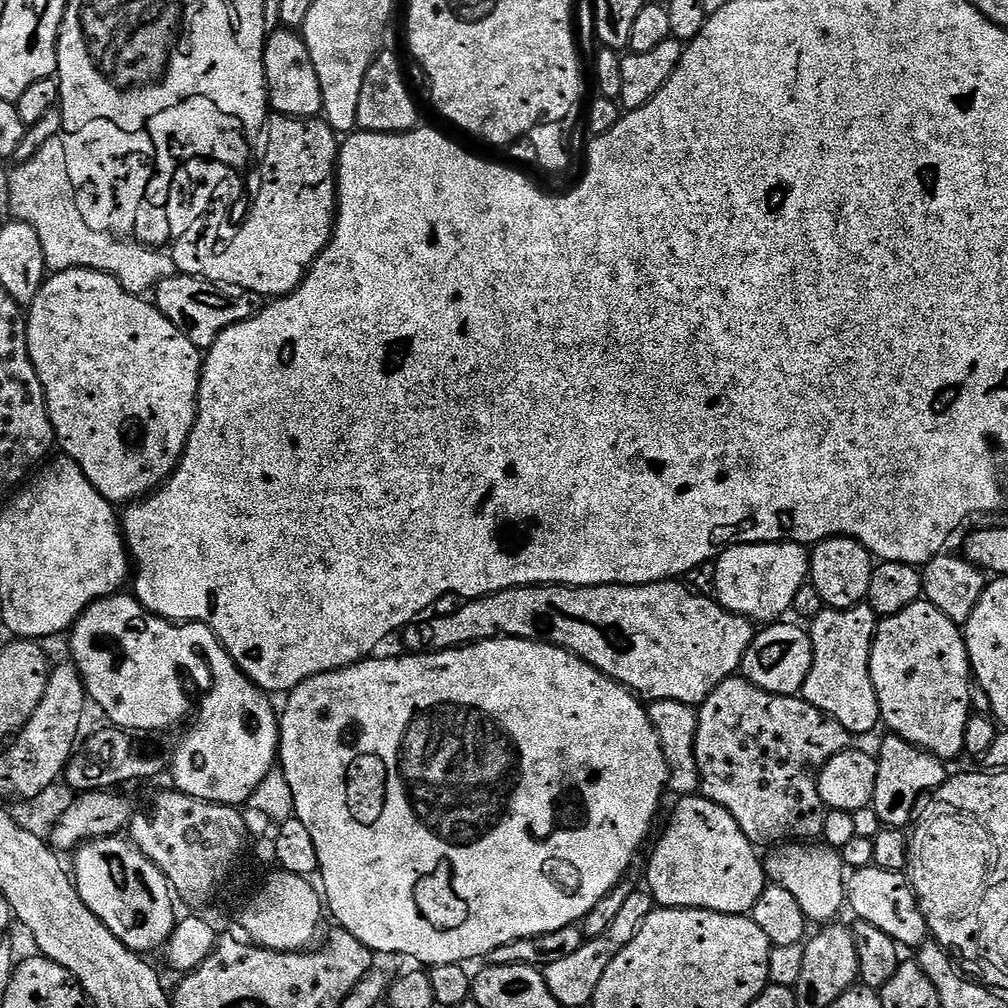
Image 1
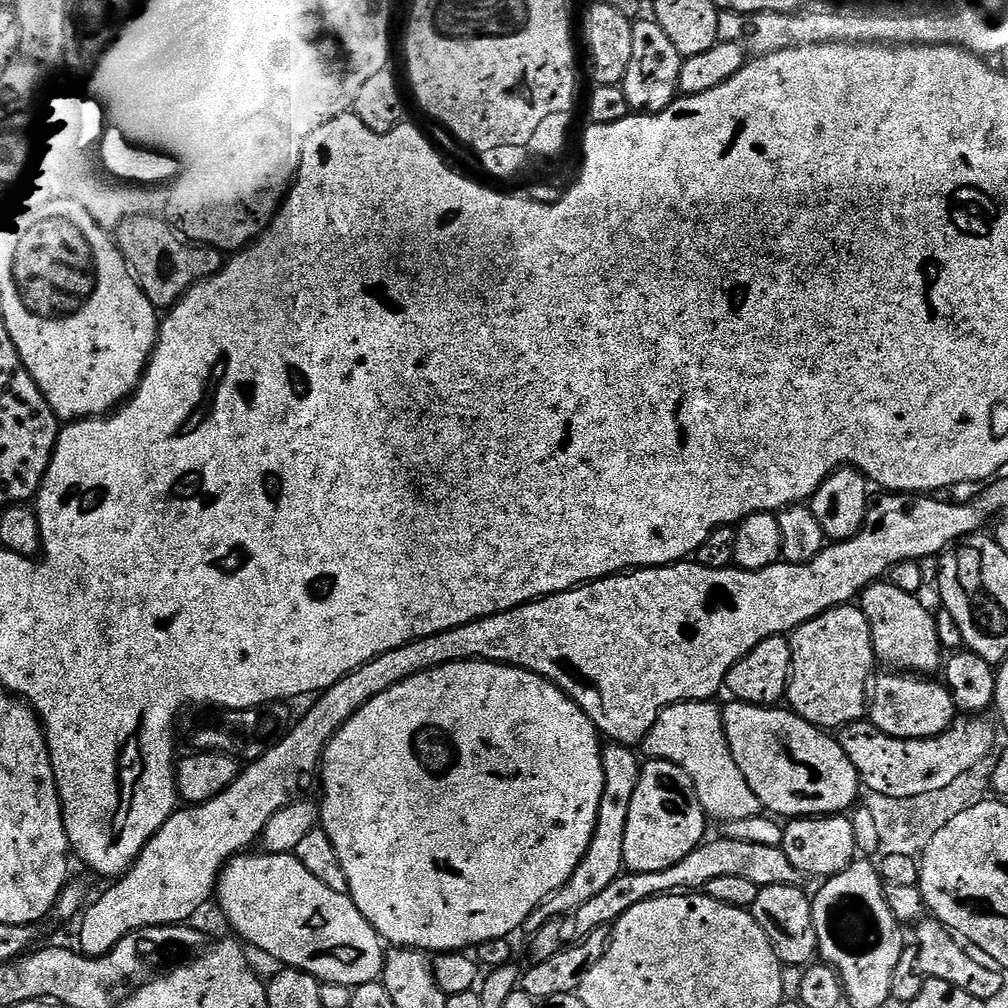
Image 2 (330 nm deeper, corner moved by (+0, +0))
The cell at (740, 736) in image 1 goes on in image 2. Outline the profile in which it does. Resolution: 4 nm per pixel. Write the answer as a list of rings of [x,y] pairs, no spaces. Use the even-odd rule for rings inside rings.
[[[980,714],[973,715],[971,718],[953,719],[951,728],[944,731],[941,736],[931,736],[925,740],[903,740],[902,738],[894,738],[893,736],[885,734],[885,732],[879,732],[879,730],[877,730],[877,728],[870,722],[861,722],[858,724],[847,724],[844,728],[839,729],[838,739],[842,746],[842,750],[846,750],[846,758],[850,758],[850,762],[854,762],[854,770],[858,770],[861,785],[863,785],[868,792],[873,792],[874,794],[886,794],[886,798],[894,798],[895,800],[901,800],[902,798],[918,798],[922,794],[934,794],[935,792],[946,790],[952,782],[957,781],[958,778],[961,778],[961,776],[968,771],[981,767],[981,765],[985,763],[984,759],[986,759],[988,755],[990,755],[989,757],[993,755],[992,747],[996,744],[997,729],[994,727],[994,724],[994,729],[992,729],[991,722],[984,719],[988,718],[985,718]]]

